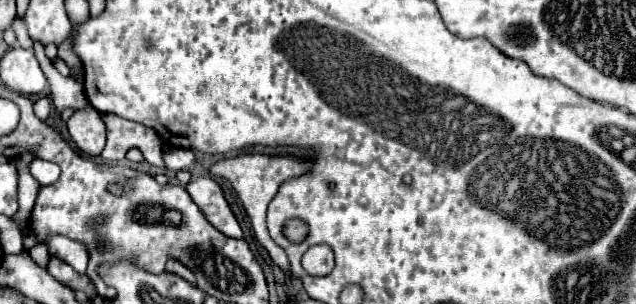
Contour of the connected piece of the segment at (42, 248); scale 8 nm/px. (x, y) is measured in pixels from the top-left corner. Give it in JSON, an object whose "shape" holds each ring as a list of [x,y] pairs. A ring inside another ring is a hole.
{"shape":[[[44,243],[35,245],[32,249],[28,250],[28,253],[36,264],[46,268],[51,254]]]}

